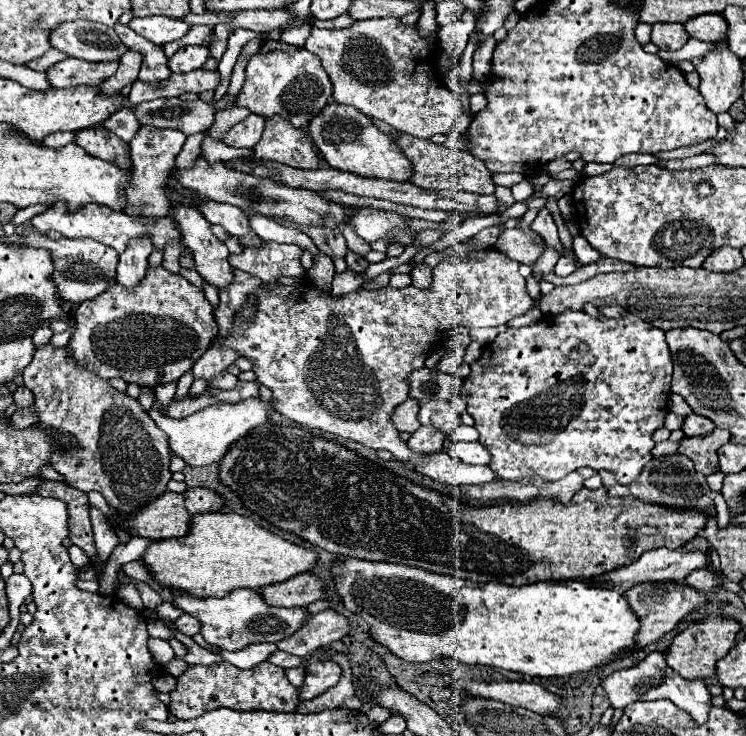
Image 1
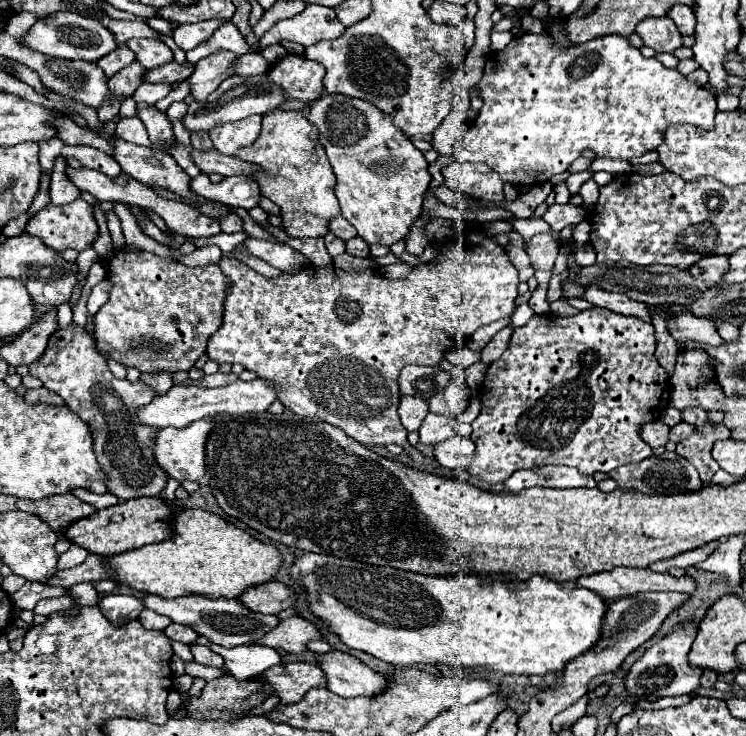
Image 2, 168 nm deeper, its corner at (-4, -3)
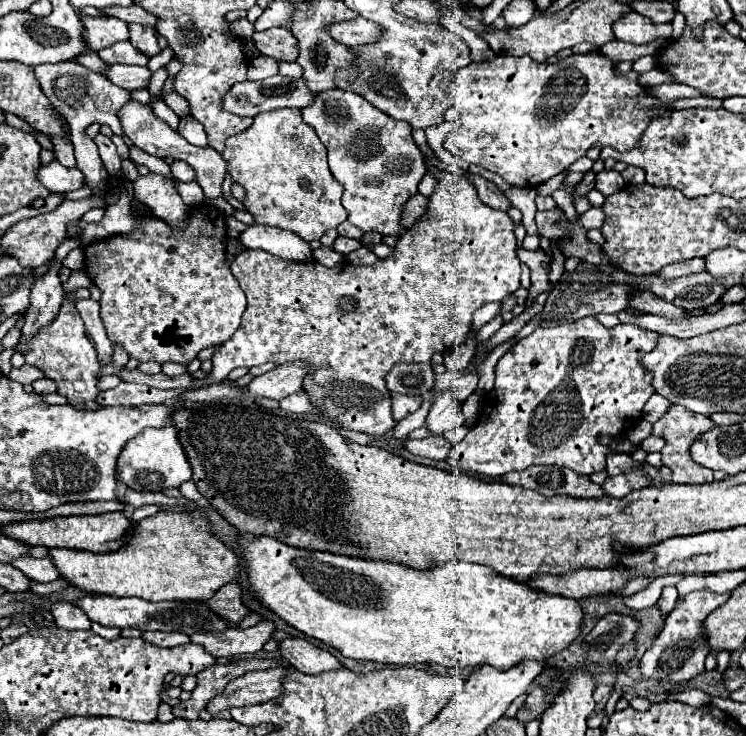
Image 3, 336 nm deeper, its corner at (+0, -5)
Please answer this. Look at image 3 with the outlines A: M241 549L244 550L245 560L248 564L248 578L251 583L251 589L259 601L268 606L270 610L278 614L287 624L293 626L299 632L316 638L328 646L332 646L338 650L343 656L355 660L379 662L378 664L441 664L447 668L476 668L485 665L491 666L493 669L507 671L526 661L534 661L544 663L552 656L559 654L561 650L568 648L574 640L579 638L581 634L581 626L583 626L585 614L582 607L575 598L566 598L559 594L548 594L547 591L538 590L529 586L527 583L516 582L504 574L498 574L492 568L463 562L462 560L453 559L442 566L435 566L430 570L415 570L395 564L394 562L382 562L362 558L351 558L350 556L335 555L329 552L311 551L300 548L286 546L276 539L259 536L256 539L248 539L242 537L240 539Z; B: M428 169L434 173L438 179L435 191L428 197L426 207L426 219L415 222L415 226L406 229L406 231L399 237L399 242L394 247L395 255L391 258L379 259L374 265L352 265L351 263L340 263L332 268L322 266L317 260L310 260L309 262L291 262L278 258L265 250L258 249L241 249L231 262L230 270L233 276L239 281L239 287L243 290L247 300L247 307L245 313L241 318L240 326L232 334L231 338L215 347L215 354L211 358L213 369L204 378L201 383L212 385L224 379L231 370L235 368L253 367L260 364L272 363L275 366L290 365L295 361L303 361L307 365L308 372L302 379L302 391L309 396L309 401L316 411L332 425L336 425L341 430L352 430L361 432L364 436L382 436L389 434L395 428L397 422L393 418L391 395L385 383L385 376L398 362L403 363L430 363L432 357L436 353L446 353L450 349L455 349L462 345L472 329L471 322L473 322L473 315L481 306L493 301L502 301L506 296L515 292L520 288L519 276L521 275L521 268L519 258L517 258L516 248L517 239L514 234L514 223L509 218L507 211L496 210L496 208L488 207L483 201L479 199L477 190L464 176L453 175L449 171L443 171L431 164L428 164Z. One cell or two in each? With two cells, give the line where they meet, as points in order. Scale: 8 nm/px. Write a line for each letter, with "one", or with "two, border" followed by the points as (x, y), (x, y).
A: one
B: one

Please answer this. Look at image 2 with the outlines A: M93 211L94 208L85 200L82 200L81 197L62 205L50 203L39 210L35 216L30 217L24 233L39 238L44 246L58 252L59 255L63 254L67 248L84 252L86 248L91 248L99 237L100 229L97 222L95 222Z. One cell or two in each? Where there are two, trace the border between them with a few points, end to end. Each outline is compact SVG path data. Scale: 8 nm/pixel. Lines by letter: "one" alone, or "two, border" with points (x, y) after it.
A: one

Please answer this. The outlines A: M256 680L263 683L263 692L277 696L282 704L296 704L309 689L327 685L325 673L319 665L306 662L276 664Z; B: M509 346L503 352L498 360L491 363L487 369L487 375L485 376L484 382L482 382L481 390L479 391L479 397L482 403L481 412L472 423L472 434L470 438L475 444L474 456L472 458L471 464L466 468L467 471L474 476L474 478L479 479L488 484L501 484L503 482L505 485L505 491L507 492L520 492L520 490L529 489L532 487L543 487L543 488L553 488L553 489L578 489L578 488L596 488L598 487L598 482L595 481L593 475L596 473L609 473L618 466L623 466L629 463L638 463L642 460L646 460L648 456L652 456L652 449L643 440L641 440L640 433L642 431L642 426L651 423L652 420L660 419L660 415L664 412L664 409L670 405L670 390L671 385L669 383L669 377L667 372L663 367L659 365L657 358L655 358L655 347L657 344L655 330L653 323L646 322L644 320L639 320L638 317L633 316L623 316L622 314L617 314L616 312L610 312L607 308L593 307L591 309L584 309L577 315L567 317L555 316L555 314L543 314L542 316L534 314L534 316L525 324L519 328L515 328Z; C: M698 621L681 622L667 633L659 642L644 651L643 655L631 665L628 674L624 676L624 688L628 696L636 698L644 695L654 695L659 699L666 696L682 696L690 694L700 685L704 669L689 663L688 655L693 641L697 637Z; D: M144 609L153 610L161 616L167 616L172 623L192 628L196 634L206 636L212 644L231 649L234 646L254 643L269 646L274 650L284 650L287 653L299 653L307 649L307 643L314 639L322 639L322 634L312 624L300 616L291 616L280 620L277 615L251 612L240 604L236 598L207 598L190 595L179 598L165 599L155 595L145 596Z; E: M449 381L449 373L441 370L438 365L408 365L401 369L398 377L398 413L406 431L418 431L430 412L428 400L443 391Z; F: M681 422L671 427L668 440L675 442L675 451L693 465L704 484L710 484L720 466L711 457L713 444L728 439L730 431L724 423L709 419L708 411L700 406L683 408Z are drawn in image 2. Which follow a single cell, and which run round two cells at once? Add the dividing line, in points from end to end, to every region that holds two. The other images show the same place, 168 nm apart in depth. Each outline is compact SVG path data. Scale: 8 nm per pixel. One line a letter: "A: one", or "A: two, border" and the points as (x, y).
A: one
B: two, border (592, 475), (584, 474), (575, 467), (568, 465), (547, 463), (516, 470), (504, 483)
C: one
D: two, border (280, 620), (265, 635), (258, 637), (254, 642)
E: two, border (400, 395), (416, 395), (427, 401)
F: two, border (681, 422), (689, 422), (694, 430), (676, 444)

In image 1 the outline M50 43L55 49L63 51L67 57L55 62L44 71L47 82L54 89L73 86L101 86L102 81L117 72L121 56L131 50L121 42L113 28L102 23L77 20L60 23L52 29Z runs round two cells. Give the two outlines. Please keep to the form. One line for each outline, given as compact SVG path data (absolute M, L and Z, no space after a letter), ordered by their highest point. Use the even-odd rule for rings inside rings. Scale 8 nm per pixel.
M77 20L60 23L52 29L50 43L55 49L63 51L67 57L75 57L89 62L119 62L121 56L131 50L121 42L113 28L102 23Z
M66 57L44 71L47 82L54 89L73 86L101 86L102 81L117 72L118 62L89 62Z

